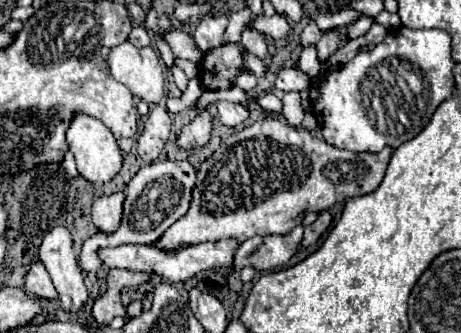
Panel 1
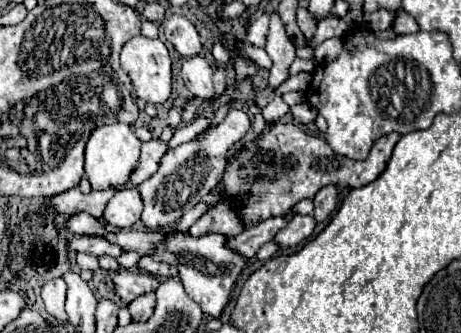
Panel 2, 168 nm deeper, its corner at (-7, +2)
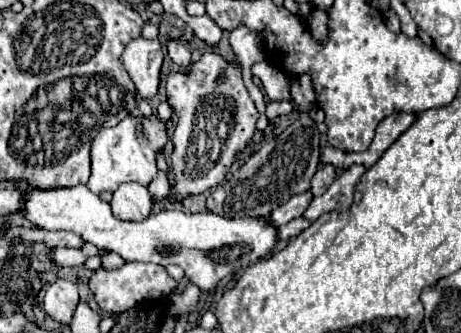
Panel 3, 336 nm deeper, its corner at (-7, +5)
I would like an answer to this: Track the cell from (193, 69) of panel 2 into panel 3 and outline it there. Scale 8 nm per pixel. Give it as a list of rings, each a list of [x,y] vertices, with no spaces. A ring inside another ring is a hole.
[[[169,39],[169,41],[167,41],[167,53],[169,53],[169,57],[171,57],[177,65],[181,65],[183,69],[187,69],[187,67],[191,65],[191,53],[189,53],[189,49],[187,49],[183,43],[179,43],[179,41],[175,41],[175,39]]]

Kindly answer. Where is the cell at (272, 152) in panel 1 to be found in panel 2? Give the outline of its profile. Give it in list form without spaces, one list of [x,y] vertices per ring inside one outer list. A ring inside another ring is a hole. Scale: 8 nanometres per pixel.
[[[273,122],[261,136],[255,136],[253,140],[243,138],[241,146],[229,154],[221,176],[223,188],[219,190],[219,196],[233,202],[245,226],[255,226],[271,216],[287,216],[299,200],[313,200],[315,194],[329,184],[361,188],[375,182],[387,168],[397,142],[399,134],[387,134],[373,144],[365,160],[349,160],[347,156],[335,154],[323,138],[311,136],[289,122]]]

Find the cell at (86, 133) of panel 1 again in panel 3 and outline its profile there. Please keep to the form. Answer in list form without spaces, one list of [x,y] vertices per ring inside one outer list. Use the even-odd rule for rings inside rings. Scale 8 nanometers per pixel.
[[[127,115],[115,127],[101,129],[101,133],[93,139],[91,145],[91,177],[87,187],[99,195],[103,191],[115,191],[121,183],[127,181],[149,185],[157,177],[155,155],[157,151],[163,151],[167,139],[169,137],[167,137],[165,121],[159,119],[157,115],[147,115],[147,117]],[[143,125],[145,125],[145,133],[143,133]]]

